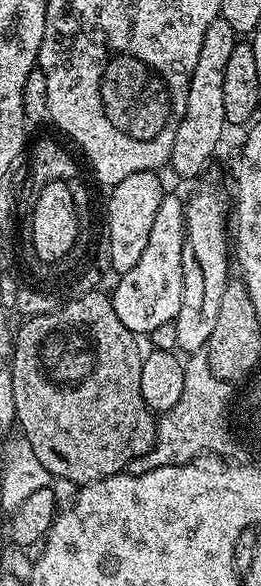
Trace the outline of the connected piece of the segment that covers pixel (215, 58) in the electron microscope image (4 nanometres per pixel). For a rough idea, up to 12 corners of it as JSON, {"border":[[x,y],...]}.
{"border":[[207,25],[168,166],[205,171],[227,131],[223,76],[239,36]]}

